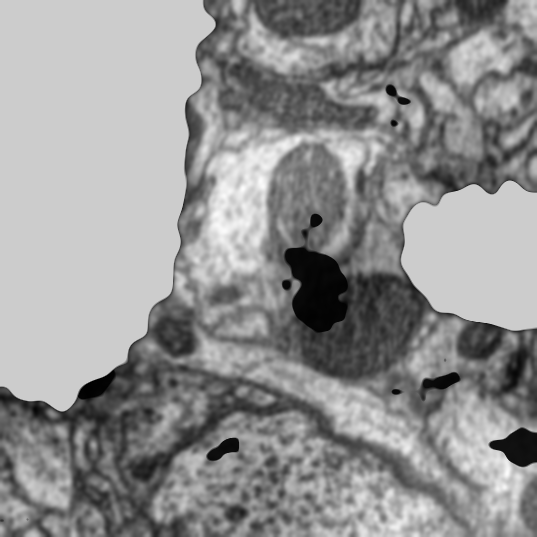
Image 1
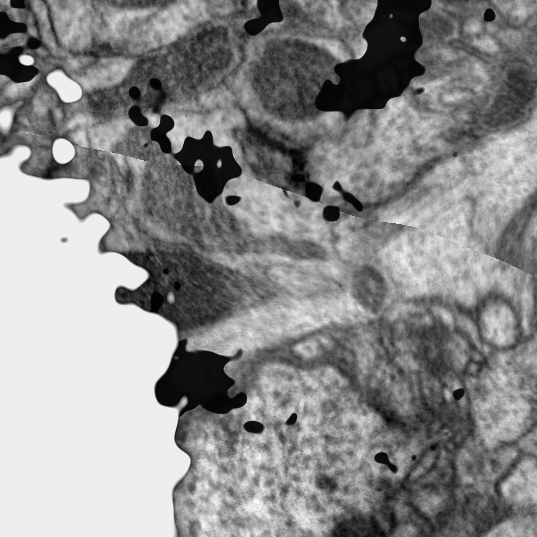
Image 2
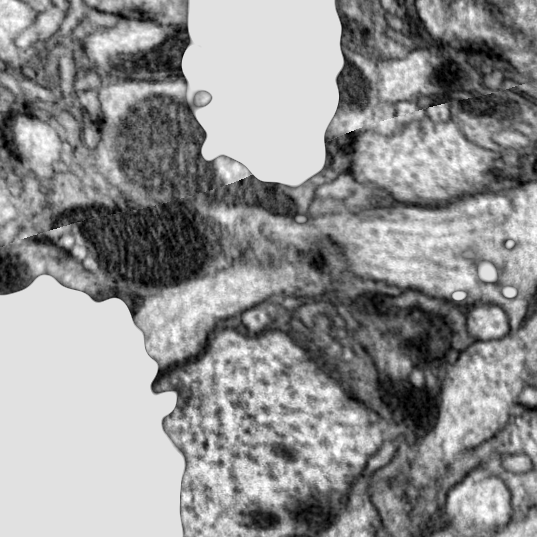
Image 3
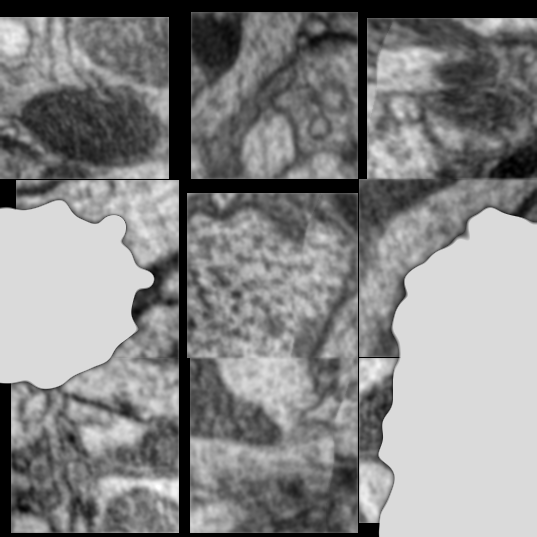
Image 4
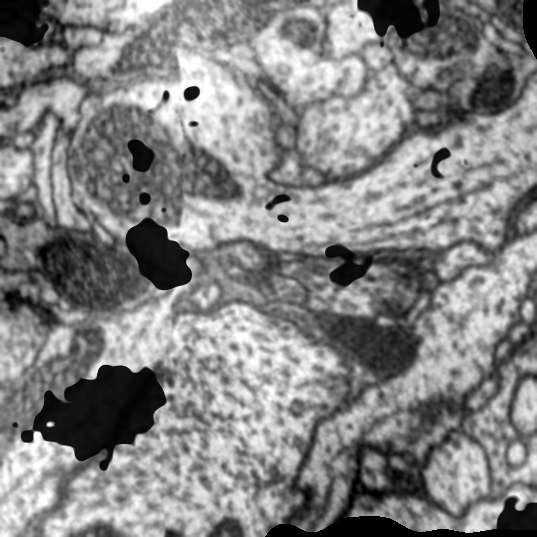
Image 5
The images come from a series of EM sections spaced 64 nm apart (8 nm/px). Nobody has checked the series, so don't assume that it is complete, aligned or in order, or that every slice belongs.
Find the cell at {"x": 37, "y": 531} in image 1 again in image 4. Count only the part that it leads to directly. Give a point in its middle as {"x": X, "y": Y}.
{"x": 268, "y": 146}

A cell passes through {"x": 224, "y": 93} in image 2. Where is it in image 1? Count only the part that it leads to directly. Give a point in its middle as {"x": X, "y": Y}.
{"x": 236, "y": 137}

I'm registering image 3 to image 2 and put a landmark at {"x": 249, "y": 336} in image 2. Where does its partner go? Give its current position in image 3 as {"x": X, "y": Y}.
{"x": 211, "y": 302}

